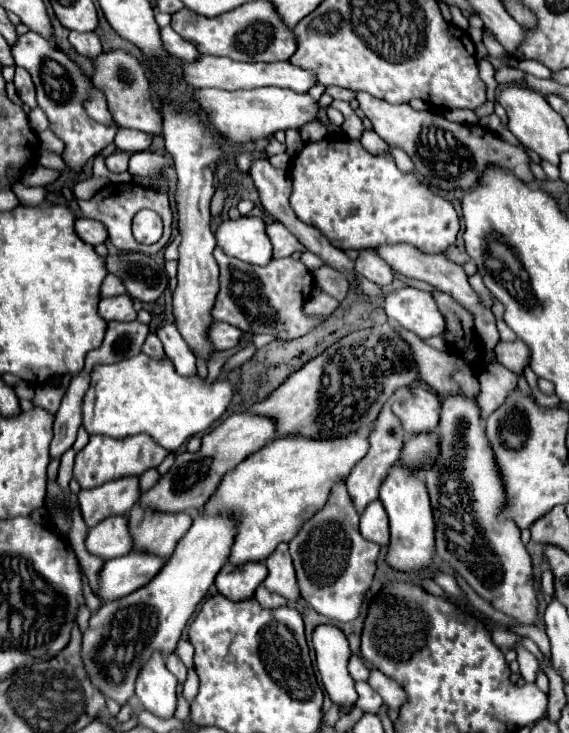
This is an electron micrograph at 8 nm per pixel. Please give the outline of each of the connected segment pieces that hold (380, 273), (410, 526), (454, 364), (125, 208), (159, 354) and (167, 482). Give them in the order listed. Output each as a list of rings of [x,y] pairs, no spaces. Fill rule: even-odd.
[[[372,252],[360,254],[360,258],[356,260],[356,272],[362,274],[364,278],[368,278],[370,282],[378,284],[378,286],[388,286],[394,280],[388,264],[384,264],[384,260],[380,256],[374,256]]]
[[[398,460],[388,470],[384,484],[380,484],[380,500],[390,518],[390,550],[386,562],[404,572],[428,570],[434,554],[434,518],[424,480],[418,476],[418,472],[404,468],[404,464]]]
[[[388,320],[404,340],[408,340],[408,346],[412,348],[412,356],[418,366],[420,380],[426,382],[438,396],[444,396],[448,392],[460,392],[466,396],[478,396],[478,376],[476,372],[454,352],[440,352],[422,342],[418,336],[412,336],[412,332],[404,332],[396,322]]]
[[[108,184],[104,188],[100,188],[90,200],[78,200],[78,206],[82,210],[82,214],[86,218],[94,218],[94,220],[100,220],[108,232],[110,232],[110,242],[114,244],[114,248],[118,252],[144,252],[144,254],[158,254],[164,246],[167,246],[170,242],[172,230],[173,230],[173,211],[171,209],[168,196],[166,194],[158,194],[158,192],[152,192],[148,188],[142,188],[142,186],[136,186],[136,184]],[[142,208],[150,208],[150,210],[156,210],[163,221],[163,235],[162,238],[152,244],[152,246],[144,246],[144,244],[138,244],[132,236],[132,230],[130,230],[130,224],[132,224],[132,218],[136,212],[140,212]]]
[[[150,332],[150,336],[146,338],[146,342],[142,346],[142,352],[148,354],[148,356],[152,356],[154,360],[162,360],[166,356],[164,350],[162,350],[162,342],[158,340],[158,336],[154,332]]]
[[[240,412],[228,416],[220,426],[216,426],[212,432],[204,434],[202,448],[198,452],[180,452],[170,466],[170,470],[148,490],[140,494],[138,504],[142,508],[154,510],[154,512],[190,512],[198,510],[216,490],[222,476],[232,470],[236,464],[240,464],[246,456],[260,450],[264,444],[268,444],[276,436],[276,428],[272,420],[264,416],[256,416],[250,412]]]

